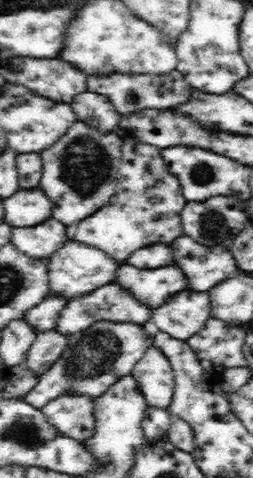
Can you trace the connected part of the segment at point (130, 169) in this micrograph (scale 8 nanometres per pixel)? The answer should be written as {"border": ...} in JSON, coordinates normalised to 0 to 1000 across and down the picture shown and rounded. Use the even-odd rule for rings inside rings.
{"border":[[[530,289],[490,291],[482,341],[458,374],[458,404],[360,452],[269,473],[269,498],[332,506],[494,546],[538,523],[605,508],[680,508],[723,494],[727,467],[715,444],[739,423],[715,406],[708,377],[660,356],[644,324],[613,305]]]}

